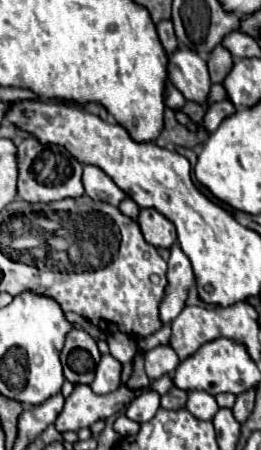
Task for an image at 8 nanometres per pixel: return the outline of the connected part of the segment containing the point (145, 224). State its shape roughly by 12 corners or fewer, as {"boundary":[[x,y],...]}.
{"boundary":[[141,208],[137,224],[145,242],[169,248],[175,226],[155,208]]}

